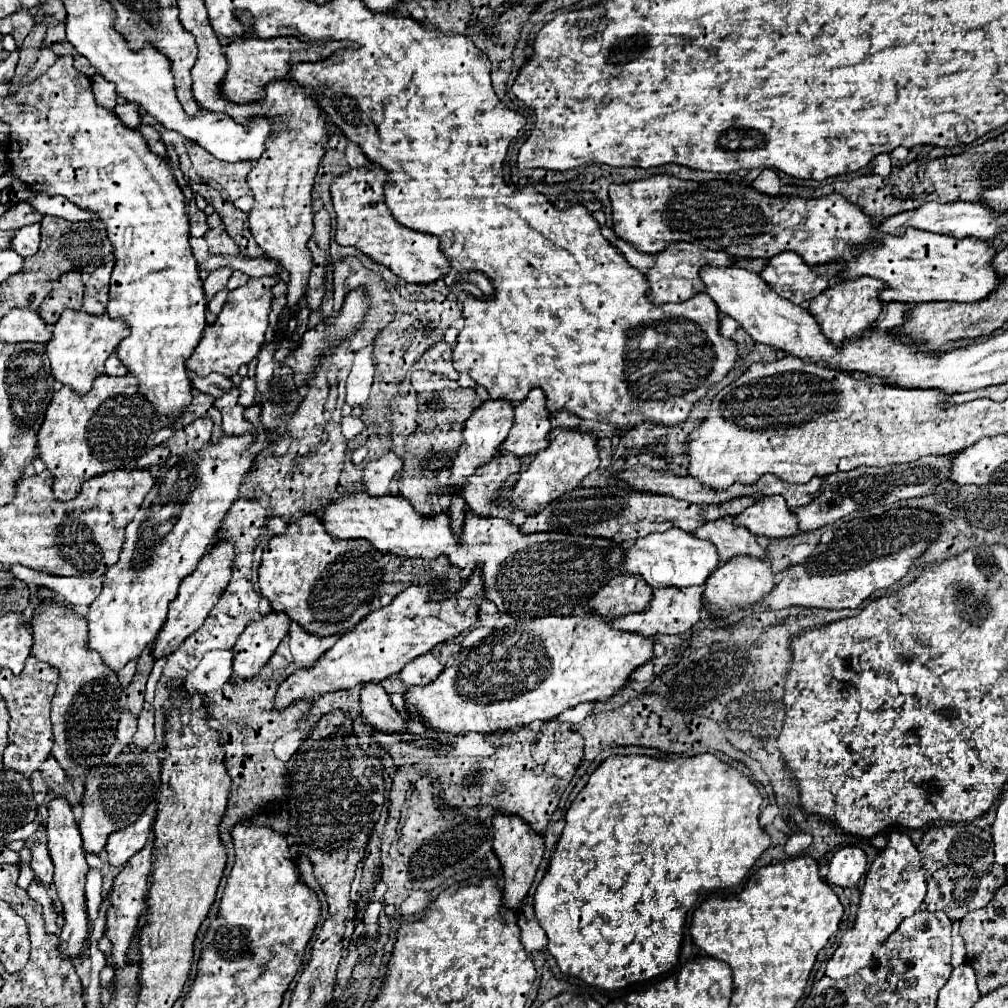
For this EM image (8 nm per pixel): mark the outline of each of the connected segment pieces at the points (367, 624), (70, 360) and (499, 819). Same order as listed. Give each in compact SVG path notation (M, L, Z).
M479 570L463 584L455 594L449 594L441 602L431 602L429 586L409 586L399 596L393 598L389 606L383 606L369 616L365 616L351 632L345 632L333 648L329 648L311 668L299 668L287 676L275 694L275 710L285 710L287 706L327 692L349 690L359 684L381 682L405 668L413 658L429 652L435 644L453 640L457 634L467 630L477 622L477 608L481 604L481 576Z
M65 310L53 328L53 338L47 342L47 356L51 362L53 378L71 386L79 394L87 394L93 386L93 380L105 372L105 360L127 334L129 328L121 320L113 320L107 314L91 316L83 310Z
M497 814L493 818L493 850L495 856L501 862L501 870L503 870L503 880L505 880L505 888L503 888L503 906L507 910L513 912L521 912L525 898L529 894L529 888L533 884L535 872L539 868L539 862L543 858L545 852L545 844L543 838L537 832L531 832L531 828L519 820L519 816L509 816L509 814Z

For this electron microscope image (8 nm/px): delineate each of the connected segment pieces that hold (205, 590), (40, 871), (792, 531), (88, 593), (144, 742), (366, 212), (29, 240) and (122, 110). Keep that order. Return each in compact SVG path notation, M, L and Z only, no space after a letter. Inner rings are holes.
M219 542L217 546L213 546L207 556L203 556L203 560L197 564L195 572L189 574L181 586L179 586L179 594L177 598L169 604L169 616L155 640L155 660L165 658L171 654L171 650L179 648L179 644L193 634L207 618L207 612L211 612L213 604L219 600L221 592L227 588L227 582L231 578L231 562L233 562L233 544L229 542Z
M37 844L33 850L31 850L31 868L33 872L37 874L37 878L43 882L43 884L51 884L53 882L53 862L49 858L49 850L45 844Z
M759 496L757 502L735 516L733 522L767 538L789 538L801 534L797 516L787 508L783 496Z
M11 566L11 572L15 578L31 584L39 584L45 588L51 588L59 598L63 598L69 604L91 604L101 594L103 578L83 578L83 576L49 576L37 570L31 570L27 566Z
M143 704L143 710L139 714L139 728L133 736L133 742L141 748L149 748L155 740L155 732L153 732L153 706L151 704Z
M375 166L371 170L351 170L335 178L335 182L331 184L331 198L337 216L335 240L341 246L355 246L373 262L387 266L393 274L409 284L431 284L443 278L451 270L451 262L439 250L437 236L401 226L385 206L385 186L387 172L381 166Z
M29 224L29 226L23 226L15 232L15 238L11 242L11 248L21 254L23 258L25 256L33 256L39 248L39 228L41 224Z
M125 102L121 106L115 106L115 114L119 116L119 120L127 126L127 128L139 128L141 124L141 117L145 116L147 112L137 106L137 104L131 104L131 102ZM140 113L140 116L139 116Z

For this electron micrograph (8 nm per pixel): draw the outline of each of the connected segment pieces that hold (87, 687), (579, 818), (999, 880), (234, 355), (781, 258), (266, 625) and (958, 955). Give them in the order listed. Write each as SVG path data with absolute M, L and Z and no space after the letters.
M47 604L37 608L31 626L31 654L37 660L59 668L59 684L51 702L51 724L55 734L51 756L59 762L71 782L85 780L89 770L107 764L105 754L115 742L115 728L119 722L119 710L115 708L121 696L117 674L103 664L97 652L87 648L87 622L83 616L77 616L71 606Z
M699 754L693 758L677 758L677 760L655 760L651 756L609 756L599 764L599 768L589 776L587 786L577 794L571 808L565 814L565 830L555 846L555 854L551 858L549 870L545 872L543 880L539 882L535 896L533 896L533 908L535 916L545 930L549 944L549 954L557 960L559 970L565 976L579 978L587 982L589 986L603 988L603 990L623 990L633 984L649 982L657 976L667 974L677 966L679 946L683 938L683 926L687 914L697 904L699 896L705 892L717 892L717 890L729 890L743 882L755 860L769 848L769 836L759 826L759 806L761 806L761 794L755 788L755 784L743 776L739 770L731 768L729 764L721 762L713 754Z
M973 824L931 828L929 832L925 832L917 850L921 852L921 864L927 872L925 906L927 910L943 910L951 922L961 920L971 910L987 906L989 900L995 896L997 888L1001 888L1007 882L1005 868L995 864L993 860L991 832L981 830Z
M263 276L263 278L249 280L245 286L231 290L215 324L205 328L201 342L197 344L193 354L187 358L185 366L199 376L219 372L231 378L233 374L237 374L241 364L249 364L259 354L259 348L265 340L265 330L269 326L267 316L271 312L271 302L273 302L273 292L271 292L273 284L275 284L275 278Z
M781 252L775 258L769 258L761 270L761 278L785 300L801 304L813 300L821 294L833 276L837 276L841 264L827 264L821 268L807 268L795 252Z
M269 614L251 622L233 646L233 674L231 682L243 682L259 674L259 670L275 654L277 644L289 632L289 618L285 614Z
M957 928L953 930L953 956L951 956L951 964L959 966L961 962L965 962L965 944L963 938L959 936Z

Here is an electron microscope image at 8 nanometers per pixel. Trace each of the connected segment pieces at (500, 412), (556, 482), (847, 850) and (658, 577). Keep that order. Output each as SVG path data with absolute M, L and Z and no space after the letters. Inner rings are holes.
M487 400L471 414L471 418L465 422L463 444L451 466L451 478L449 478L451 488L459 488L459 484L463 484L463 480L467 480L467 476L471 476L479 468L479 464L485 464L487 460L491 460L491 456L495 456L495 450L499 450L499 444L507 438L511 424L513 424L513 406L507 400Z
M565 428L567 432L551 432L549 434L549 446L541 452L537 452L531 460L531 464L519 472L519 480L513 484L507 496L507 504L511 510L523 510L523 512L539 512L555 498L571 492L581 484L581 480L597 470L599 466L599 454L595 450L597 438L583 434L581 430Z
M845 846L837 850L831 858L827 882L841 888L853 888L859 884L865 872L867 872L865 852L857 846Z
M671 528L661 534L647 534L645 538L635 540L627 546L623 560L623 570L631 574L641 574L645 582L653 588L663 586L699 586L705 584L709 574L719 566L717 548L709 540L699 540L691 532L683 532L681 528Z

